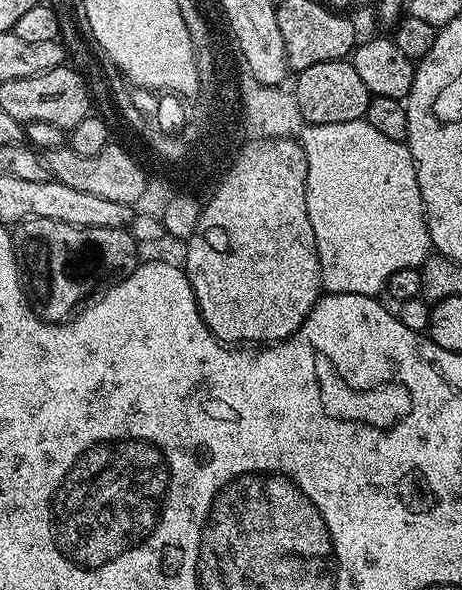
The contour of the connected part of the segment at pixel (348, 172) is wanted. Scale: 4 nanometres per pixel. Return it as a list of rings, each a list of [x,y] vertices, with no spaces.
[[[363,119],[352,123],[306,125],[300,133],[300,144],[308,163],[308,219],[316,235],[322,287],[326,293],[378,297],[396,271],[416,269],[426,262],[432,246],[412,151],[405,141],[388,139],[388,135],[376,131],[376,127]]]

